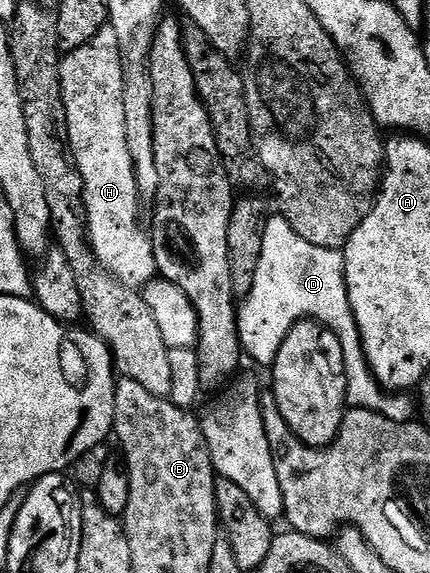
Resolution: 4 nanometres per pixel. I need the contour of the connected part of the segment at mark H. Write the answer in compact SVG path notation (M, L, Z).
M105 25L89 44L64 53L59 83L67 113L69 153L83 181L83 203L91 250L101 265L130 290L139 290L157 277L151 235L139 223L141 199L125 144L125 80L123 53L117 32Z

